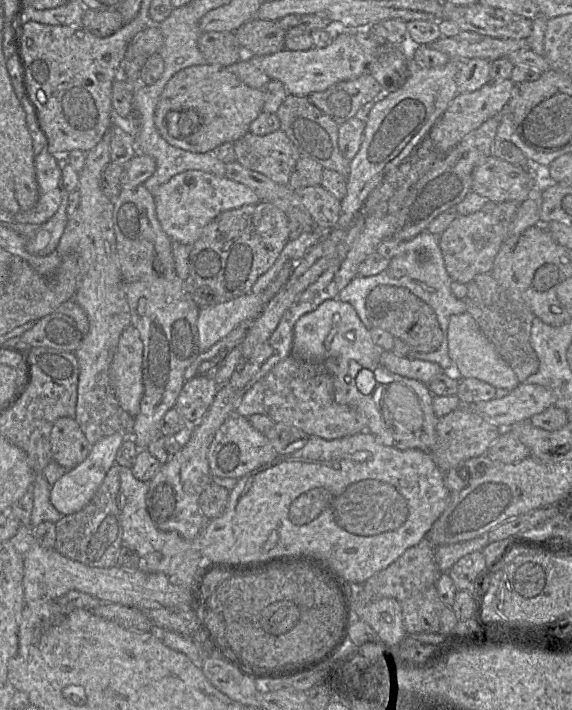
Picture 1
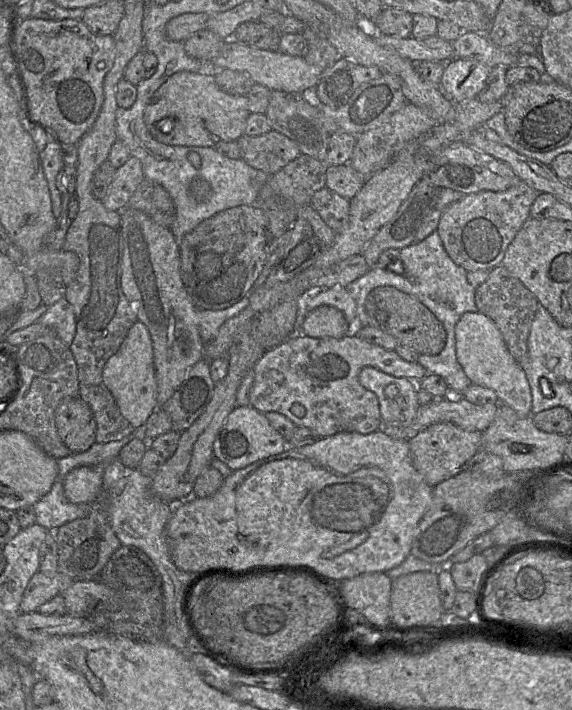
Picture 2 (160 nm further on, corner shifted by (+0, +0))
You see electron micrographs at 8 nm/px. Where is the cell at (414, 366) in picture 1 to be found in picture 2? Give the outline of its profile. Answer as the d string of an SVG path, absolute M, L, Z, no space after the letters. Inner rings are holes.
M295 333L282 344L267 351L254 365L255 378L249 396L250 405L262 413L280 413L297 427L309 428L323 438L339 433L370 434L382 429L382 418L377 396L365 389L358 379L359 372L367 366L394 377L407 378L416 384L427 374L418 362L408 362L394 350L369 343L356 335L313 338Z

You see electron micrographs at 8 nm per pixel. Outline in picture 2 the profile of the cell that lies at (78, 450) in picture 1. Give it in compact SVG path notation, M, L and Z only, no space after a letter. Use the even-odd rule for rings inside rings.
M78 396L65 398L55 409L58 435L72 453L87 451L96 441L96 421L90 407Z

